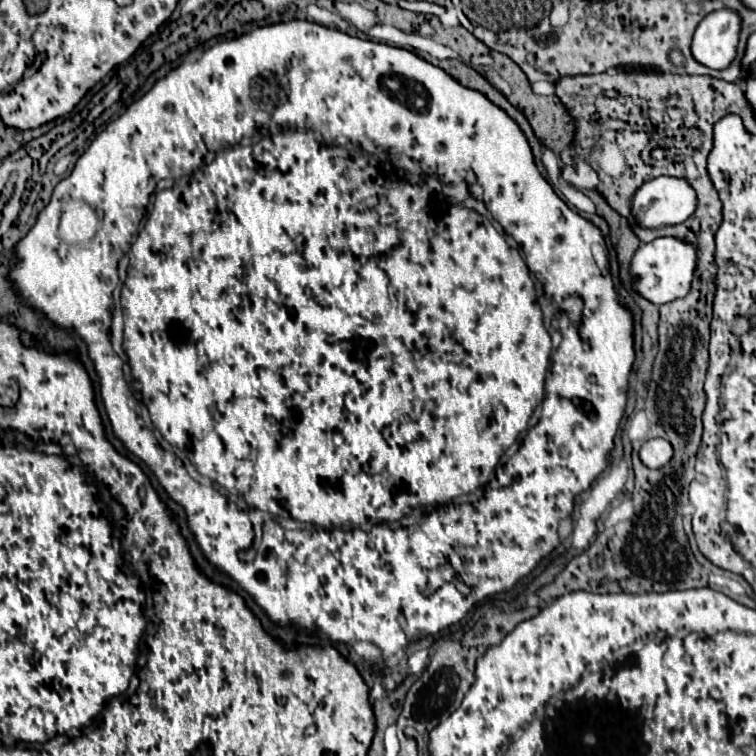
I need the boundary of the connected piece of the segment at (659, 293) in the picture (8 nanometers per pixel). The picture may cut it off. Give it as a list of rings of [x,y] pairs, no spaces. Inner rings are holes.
[[[657,238],[649,244],[641,244],[631,260],[631,286],[637,294],[655,306],[683,298],[693,280],[693,270],[697,262],[697,248],[687,242],[677,242],[677,238]]]

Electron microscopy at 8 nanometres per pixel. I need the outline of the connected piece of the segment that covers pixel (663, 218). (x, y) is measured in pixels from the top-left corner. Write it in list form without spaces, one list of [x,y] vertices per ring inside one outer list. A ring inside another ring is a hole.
[[[661,176],[655,180],[645,182],[633,196],[631,212],[643,228],[661,228],[661,226],[675,226],[685,222],[697,208],[697,198],[693,194],[693,188],[687,182],[681,182],[681,178],[669,178]]]

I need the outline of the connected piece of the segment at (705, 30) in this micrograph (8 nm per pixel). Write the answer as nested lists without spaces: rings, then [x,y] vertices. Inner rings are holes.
[[[717,10],[707,14],[693,36],[693,58],[713,70],[727,68],[737,56],[741,18],[733,10]]]

